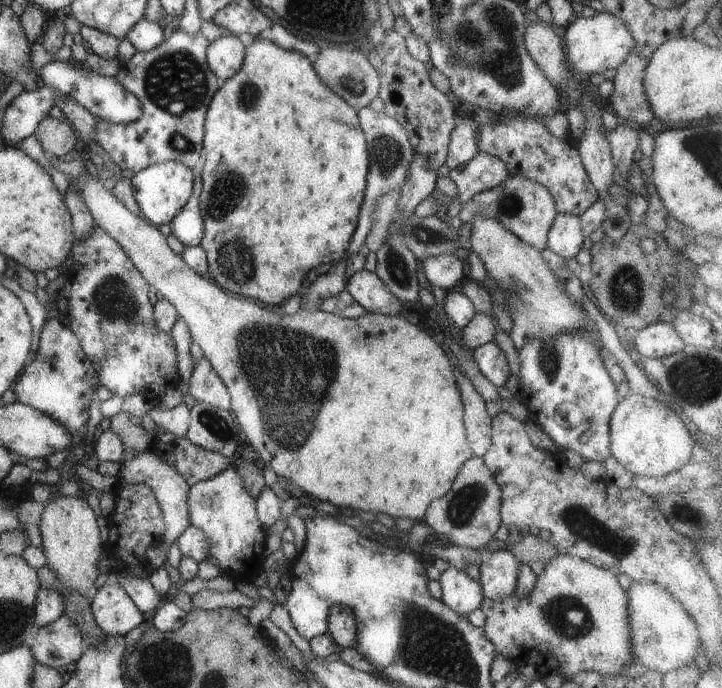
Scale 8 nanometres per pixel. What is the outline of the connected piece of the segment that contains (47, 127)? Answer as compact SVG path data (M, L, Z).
M50 115L39 122L35 137L40 141L47 156L51 158L66 156L77 145L73 127L68 122L60 121Z

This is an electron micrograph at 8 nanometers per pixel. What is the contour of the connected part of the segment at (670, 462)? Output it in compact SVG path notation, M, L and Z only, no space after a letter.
M630 393L618 402L609 420L611 455L620 461L628 472L643 477L663 477L688 465L704 452L696 446L691 432L682 424L678 412L659 400Z

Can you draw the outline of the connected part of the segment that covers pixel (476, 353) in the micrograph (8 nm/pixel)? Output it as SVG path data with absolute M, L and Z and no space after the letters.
M490 341L482 346L476 347L472 351L472 354L480 372L496 388L505 386L508 377L511 376L514 370L513 365L506 358L498 344L496 344L496 341Z

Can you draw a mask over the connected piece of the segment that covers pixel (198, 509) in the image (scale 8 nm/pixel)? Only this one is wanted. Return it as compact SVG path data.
M229 466L224 472L190 486L187 505L192 526L208 537L208 562L236 582L252 583L263 570L267 532L258 520L256 501L244 488L236 468Z

